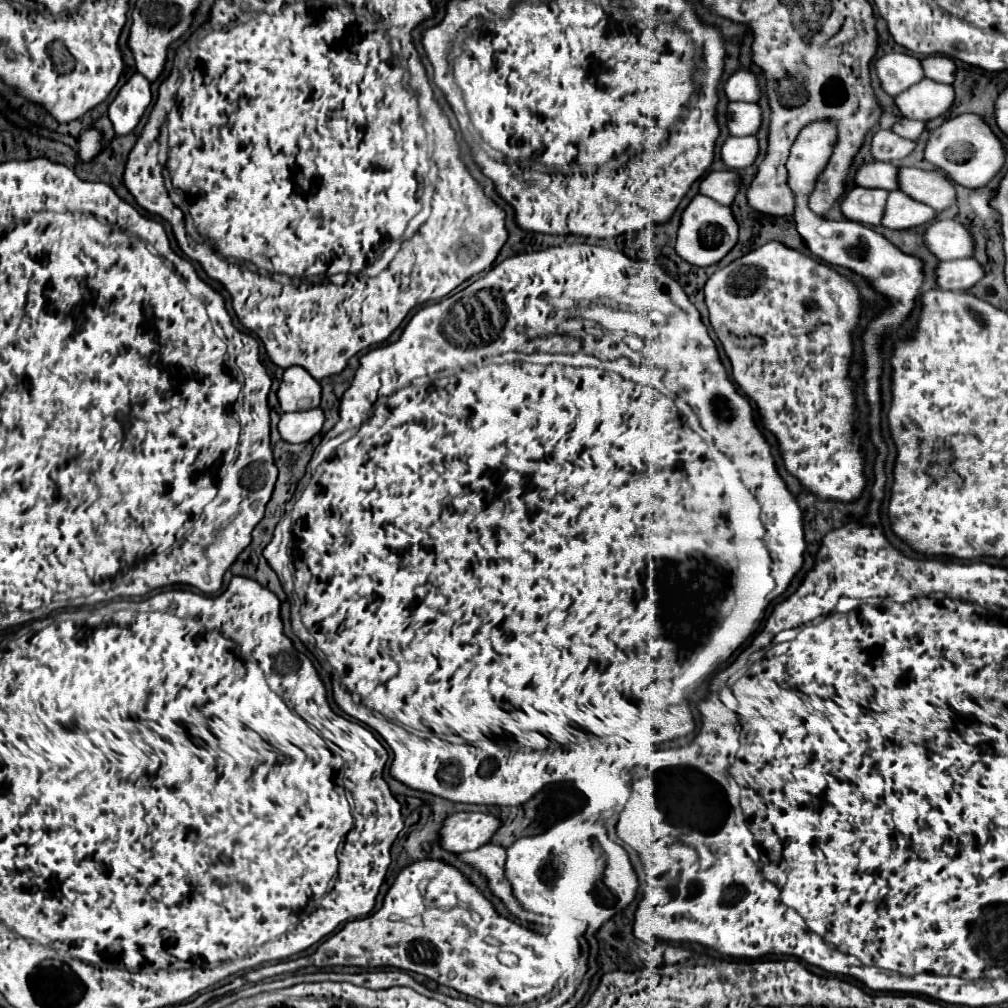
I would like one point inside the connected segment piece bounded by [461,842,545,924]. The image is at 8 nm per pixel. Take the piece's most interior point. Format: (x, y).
(490, 859)

